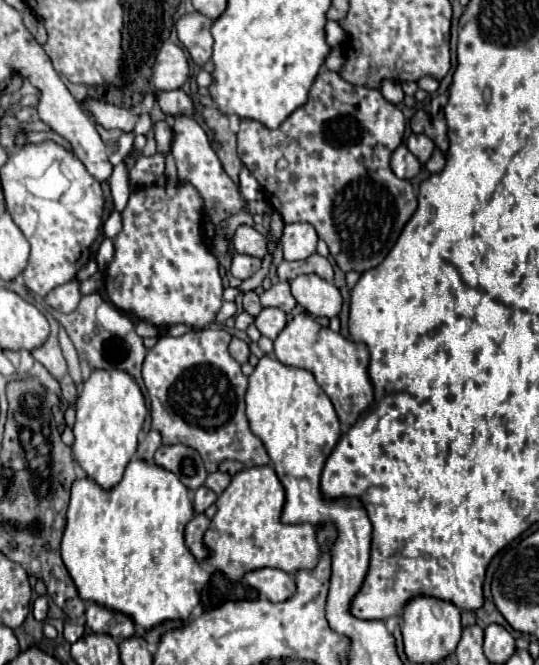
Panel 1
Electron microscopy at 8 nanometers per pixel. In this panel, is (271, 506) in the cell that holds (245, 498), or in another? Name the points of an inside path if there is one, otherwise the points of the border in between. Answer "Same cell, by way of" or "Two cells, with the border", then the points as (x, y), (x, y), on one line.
Same cell, by way of (257, 517), (262, 513)

